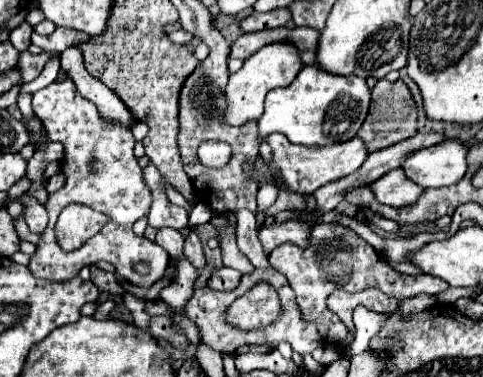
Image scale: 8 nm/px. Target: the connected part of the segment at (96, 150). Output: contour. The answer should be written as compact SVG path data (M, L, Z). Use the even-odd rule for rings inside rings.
M72 80L54 82L38 90L32 102L34 102L32 108L36 116L40 118L40 122L44 124L50 140L58 140L64 144L62 172L66 176L66 184L60 190L48 194L44 208L50 216L50 222L48 222L48 228L42 232L42 240L28 268L36 278L60 282L74 278L82 266L96 264L98 260L108 260L110 264L116 266L116 272L124 276L128 282L150 288L156 280L162 278L168 266L168 252L156 242L136 236L132 230L132 224L138 218L148 214L152 196L150 196L148 186L142 180L140 164L134 158L136 140L131 131L124 126L104 122L100 118L97 107L74 90ZM90 160L96 162L96 174L90 172L88 168ZM68 204L84 204L96 212L104 212L110 216L108 224L96 236L92 236L86 244L82 244L78 250L72 250L72 252L64 252L60 248L56 240L56 232L54 232L56 220ZM140 262L150 266L148 274L140 274L134 270L134 266Z

